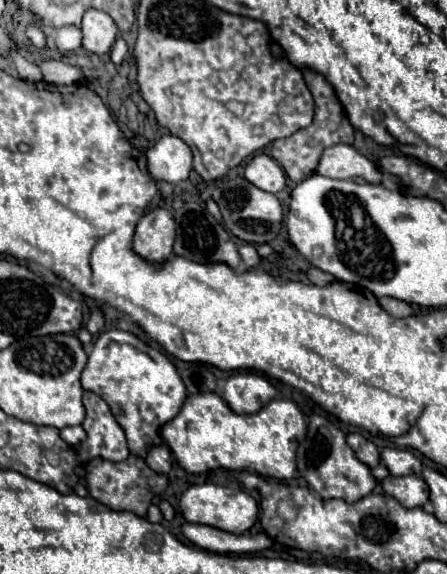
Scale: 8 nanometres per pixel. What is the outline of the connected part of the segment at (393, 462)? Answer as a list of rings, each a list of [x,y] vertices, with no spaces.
[[[384,448],[382,460],[392,476],[408,476],[408,474],[422,476],[422,462],[408,450]]]

